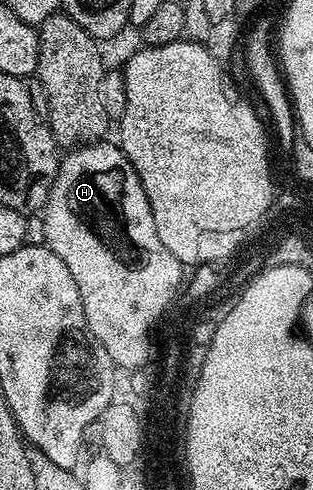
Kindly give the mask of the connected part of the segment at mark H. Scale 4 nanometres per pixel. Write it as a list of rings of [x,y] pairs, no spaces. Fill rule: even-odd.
[[[107,141],[89,142],[62,155],[55,183],[41,215],[46,246],[61,256],[65,268],[69,268],[73,275],[89,332],[99,341],[101,348],[109,352],[112,360],[131,366],[143,361],[148,327],[155,321],[155,315],[164,310],[171,291],[180,289],[185,266],[173,256],[173,252],[169,252],[169,248],[165,248],[165,244],[161,244],[157,224],[153,224],[153,208],[149,208],[145,188],[141,188],[133,164],[129,164],[118,144]]]

